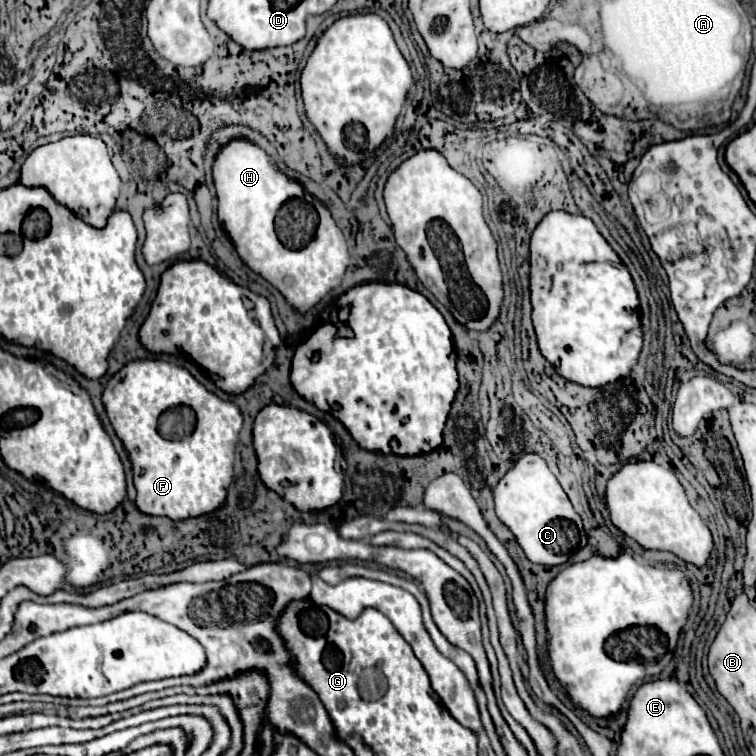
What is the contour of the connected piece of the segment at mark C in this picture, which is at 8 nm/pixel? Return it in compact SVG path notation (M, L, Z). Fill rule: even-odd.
M538 454L522 456L512 470L494 488L496 514L502 524L516 536L530 562L542 566L566 564L584 544L582 518L572 508L566 492Z

